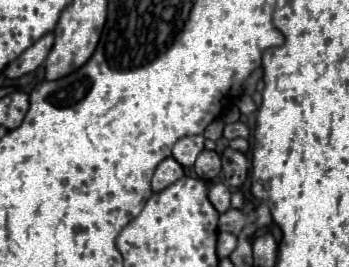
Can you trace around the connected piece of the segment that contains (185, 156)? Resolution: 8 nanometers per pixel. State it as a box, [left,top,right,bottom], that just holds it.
[172,136,204,166]

